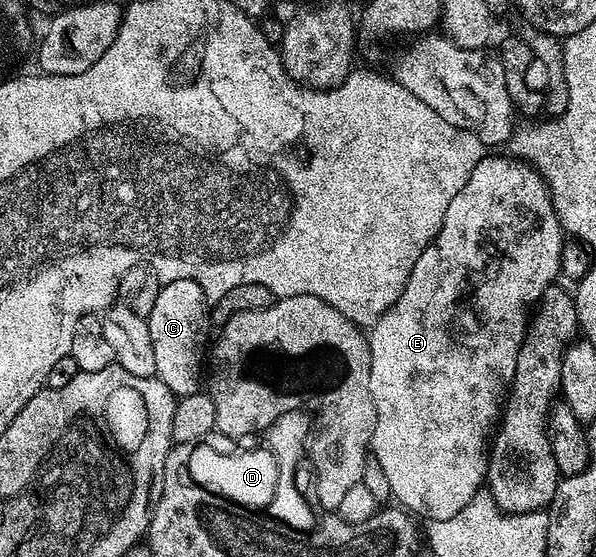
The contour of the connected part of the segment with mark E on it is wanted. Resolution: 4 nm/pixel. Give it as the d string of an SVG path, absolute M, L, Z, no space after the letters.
M486 155L485 159L475 166L475 170L471 170L467 182L461 187L459 194L451 198L443 214L443 226L439 230L437 239L421 251L399 298L367 332L371 358L369 389L377 419L377 425L373 431L371 454L379 462L379 466L383 466L383 474L387 474L387 482L391 482L392 499L414 517L422 516L422 521L425 522L446 520L454 514L459 514L459 510L463 510L463 506L467 506L467 502L471 502L474 494L486 483L487 441L503 411L503 397L515 374L515 362L519 358L525 329L531 319L531 309L556 281L553 279L556 278L557 271L561 268L563 229L555 214L555 206L548 186L545 185L544 178L530 164L510 158L508 155L505 156Z

